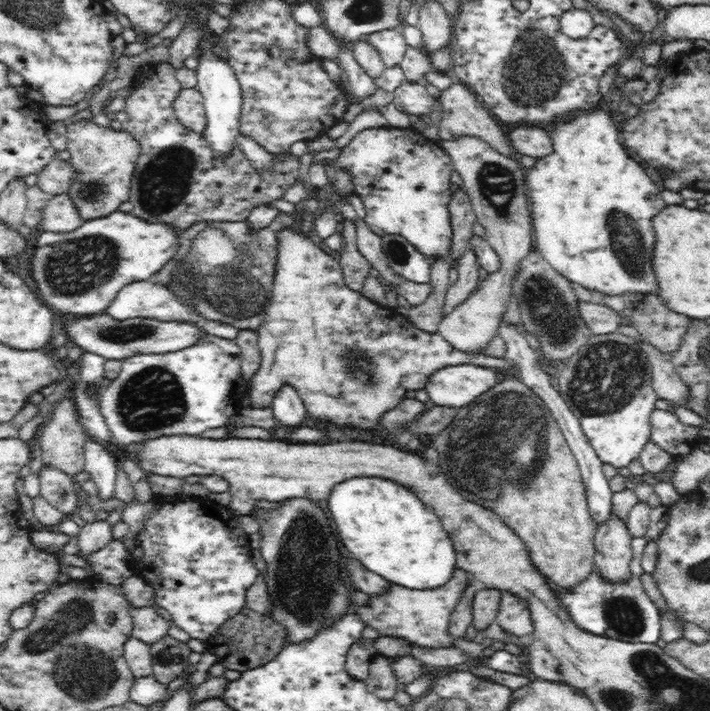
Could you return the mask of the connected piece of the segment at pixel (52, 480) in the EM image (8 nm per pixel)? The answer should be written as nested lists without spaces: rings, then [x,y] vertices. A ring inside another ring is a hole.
[[[44,466],[40,474],[40,494],[66,517],[74,517],[78,508],[76,486],[73,485],[71,476],[58,470]]]

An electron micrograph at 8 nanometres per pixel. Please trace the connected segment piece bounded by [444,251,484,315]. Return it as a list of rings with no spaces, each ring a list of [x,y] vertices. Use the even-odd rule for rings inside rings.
[[[466,251],[460,259],[458,278],[448,288],[445,294],[444,314],[454,310],[467,296],[476,290],[483,277],[483,270],[472,251]]]

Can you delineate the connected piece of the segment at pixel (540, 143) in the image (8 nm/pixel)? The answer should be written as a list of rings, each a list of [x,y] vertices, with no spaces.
[[[514,126],[508,134],[518,156],[530,156],[535,159],[545,158],[554,149],[550,134],[537,126]]]

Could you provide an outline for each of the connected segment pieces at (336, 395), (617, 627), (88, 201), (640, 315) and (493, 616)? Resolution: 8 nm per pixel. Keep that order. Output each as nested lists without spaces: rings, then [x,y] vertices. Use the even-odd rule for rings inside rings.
[[[286,230],[286,232],[278,232],[278,244],[278,259],[273,282],[271,304],[269,308],[266,309],[264,320],[256,330],[259,338],[258,344],[261,361],[250,380],[251,390],[248,394],[253,402],[252,407],[266,408],[266,406],[270,406],[270,403],[274,400],[274,396],[276,396],[276,392],[281,390],[280,388],[282,388],[284,384],[289,384],[300,396],[300,399],[305,405],[308,418],[321,420],[322,422],[326,422],[326,424],[336,426],[336,428],[356,428],[356,430],[364,430],[364,432],[378,432],[380,437],[380,432],[383,428],[382,423],[380,423],[380,418],[382,418],[388,410],[398,408],[398,405],[405,400],[406,392],[426,388],[427,380],[430,380],[430,376],[432,376],[434,372],[438,372],[440,368],[464,363],[483,367],[500,367],[500,369],[507,369],[508,367],[514,368],[514,366],[511,366],[510,359],[498,359],[485,355],[484,353],[464,354],[452,348],[438,333],[424,332],[422,329],[416,328],[400,309],[395,309],[390,306],[380,306],[364,295],[361,295],[360,292],[354,292],[354,290],[348,288],[348,285],[345,283],[339,262],[332,260],[332,258],[330,258],[328,254],[324,254],[322,250],[318,250],[308,238]]]
[[[664,505],[652,508],[652,514],[650,514],[652,522],[650,522],[650,528],[648,528],[646,536],[642,536],[642,538],[632,537],[632,540],[630,540],[630,547],[632,547],[630,580],[623,581],[622,584],[610,584],[609,581],[602,580],[600,576],[597,576],[596,572],[592,572],[582,584],[575,585],[574,588],[559,589],[563,607],[567,608],[571,619],[583,631],[590,632],[591,635],[604,636],[607,639],[633,644],[655,644],[660,639],[659,610],[646,594],[644,586],[637,576],[644,571],[641,558],[647,540],[657,540],[660,532],[666,526],[664,513]]]
[[[78,120],[69,124],[68,149],[74,176],[66,193],[83,222],[96,220],[118,211],[120,204],[131,197],[134,171],[141,152],[135,136],[112,130],[108,124],[97,125],[94,120]]]
[[[624,294],[624,296],[600,295],[602,295],[602,304],[608,305],[608,307],[618,311],[620,315],[632,320],[632,326],[648,340],[650,345],[655,346],[660,352],[669,357],[674,352],[678,352],[679,344],[682,344],[682,336],[684,336],[686,328],[690,326],[691,318],[689,316],[670,312],[670,308],[666,308],[664,300],[658,300],[658,296],[650,294]]]
[[[480,587],[474,594],[471,622],[474,632],[487,630],[497,621],[500,597],[502,597],[500,591],[485,587]]]

